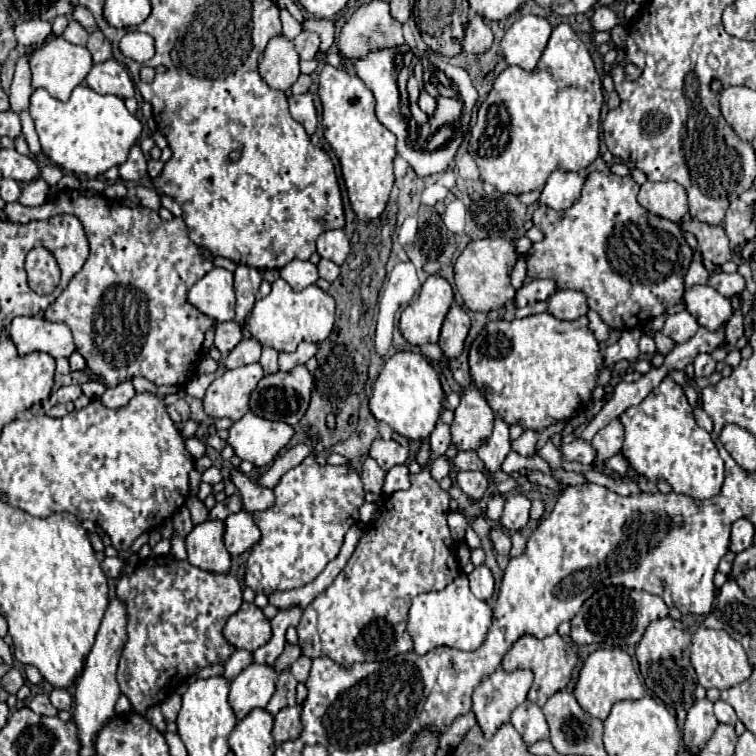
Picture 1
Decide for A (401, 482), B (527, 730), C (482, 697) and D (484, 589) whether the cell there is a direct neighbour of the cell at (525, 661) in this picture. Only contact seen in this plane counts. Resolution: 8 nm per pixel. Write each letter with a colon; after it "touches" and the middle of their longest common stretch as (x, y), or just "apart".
A: apart
B: touches (535, 703)
C: touches (522, 668)
D: apart

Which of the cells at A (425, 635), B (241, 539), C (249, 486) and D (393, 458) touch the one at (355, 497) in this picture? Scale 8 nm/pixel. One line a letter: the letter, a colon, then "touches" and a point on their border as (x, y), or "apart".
A: apart
B: touches (259, 532)
C: touches (270, 506)
D: apart

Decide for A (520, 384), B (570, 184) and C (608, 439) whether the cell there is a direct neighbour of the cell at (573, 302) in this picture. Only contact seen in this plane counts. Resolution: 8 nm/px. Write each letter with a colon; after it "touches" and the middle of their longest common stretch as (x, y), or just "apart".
A: touches (564, 319)
B: apart
C: apart

